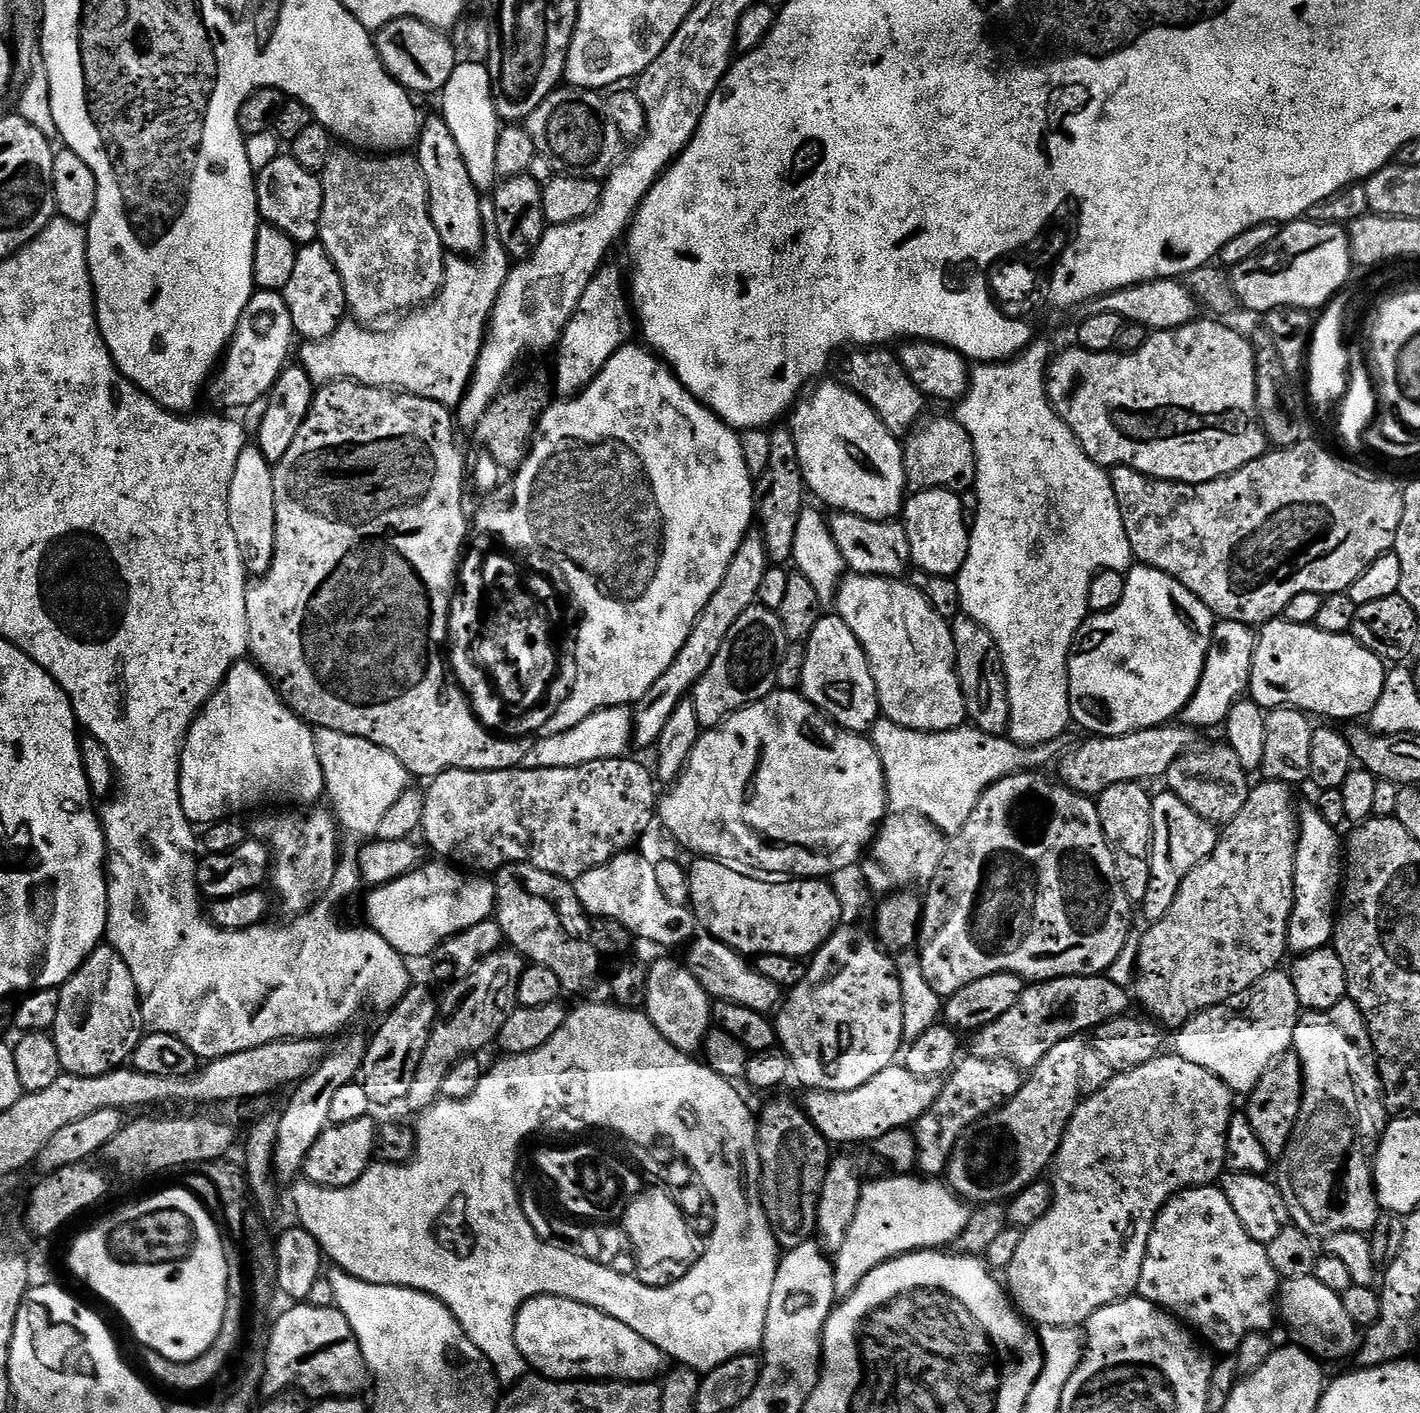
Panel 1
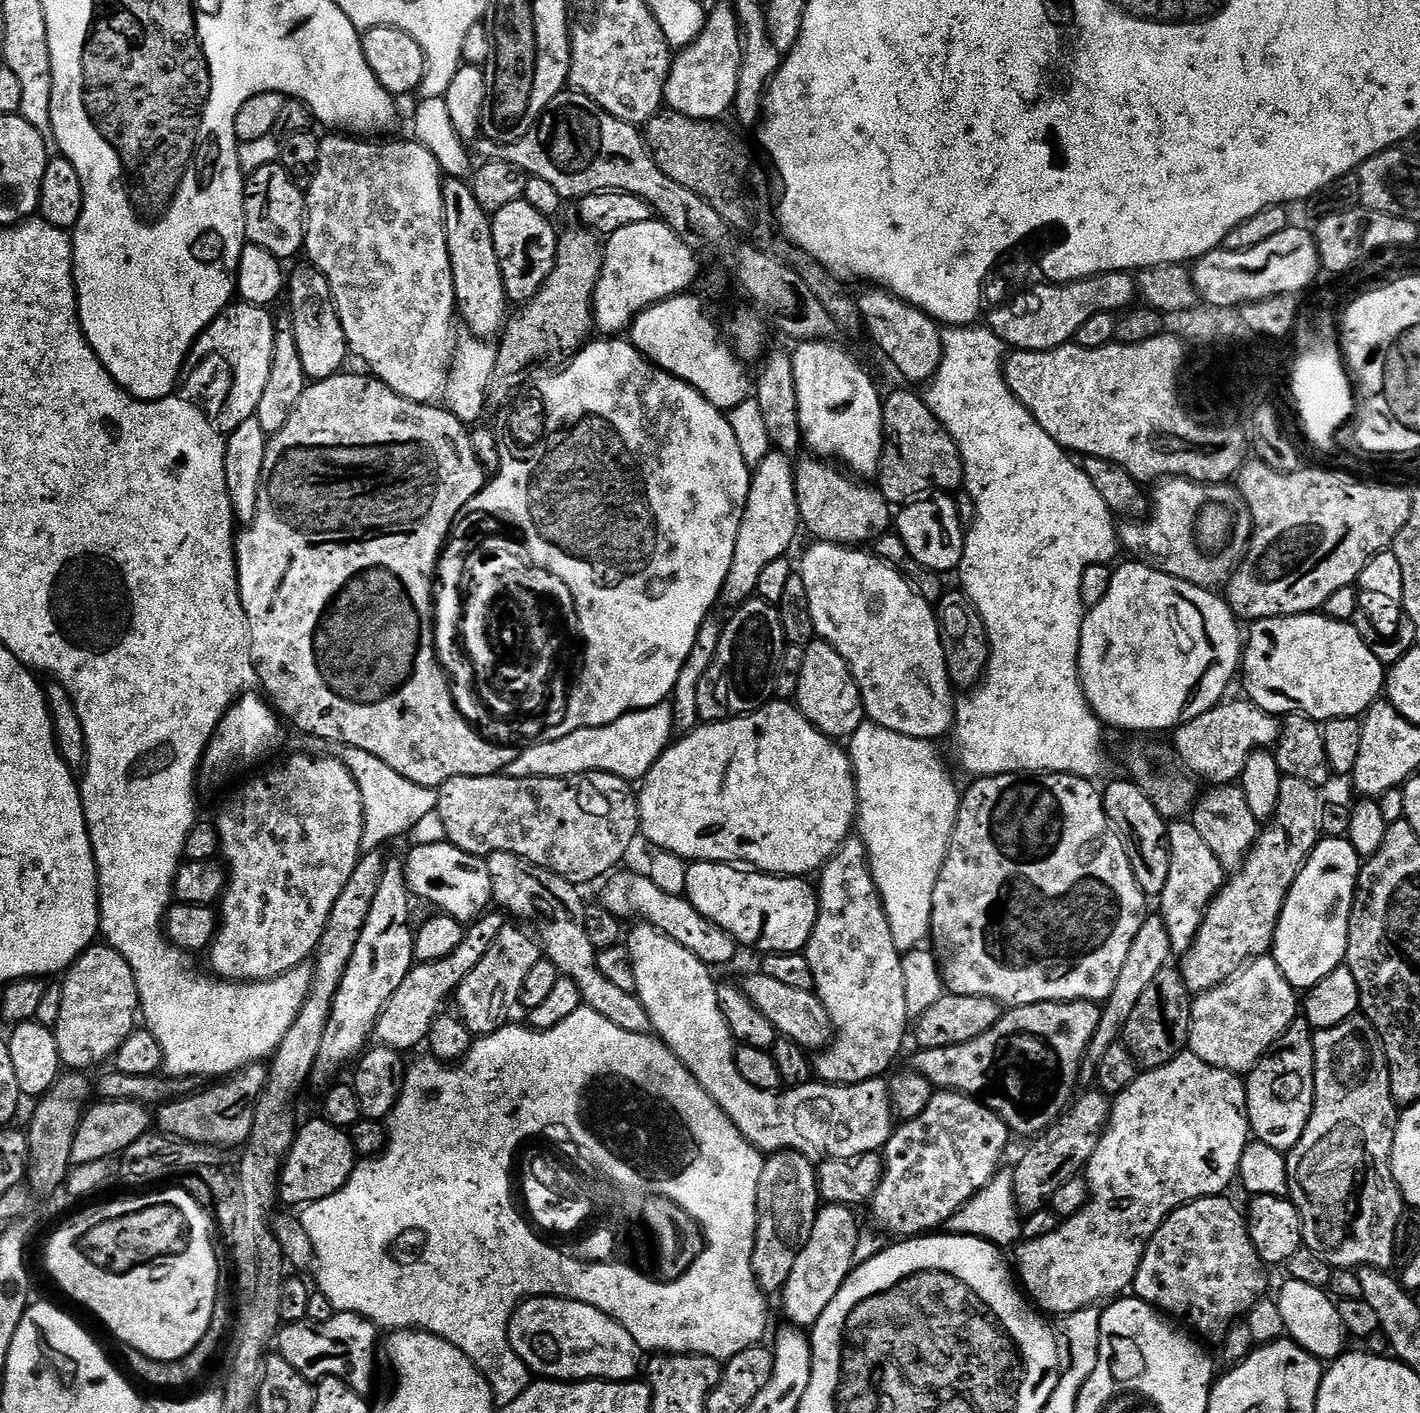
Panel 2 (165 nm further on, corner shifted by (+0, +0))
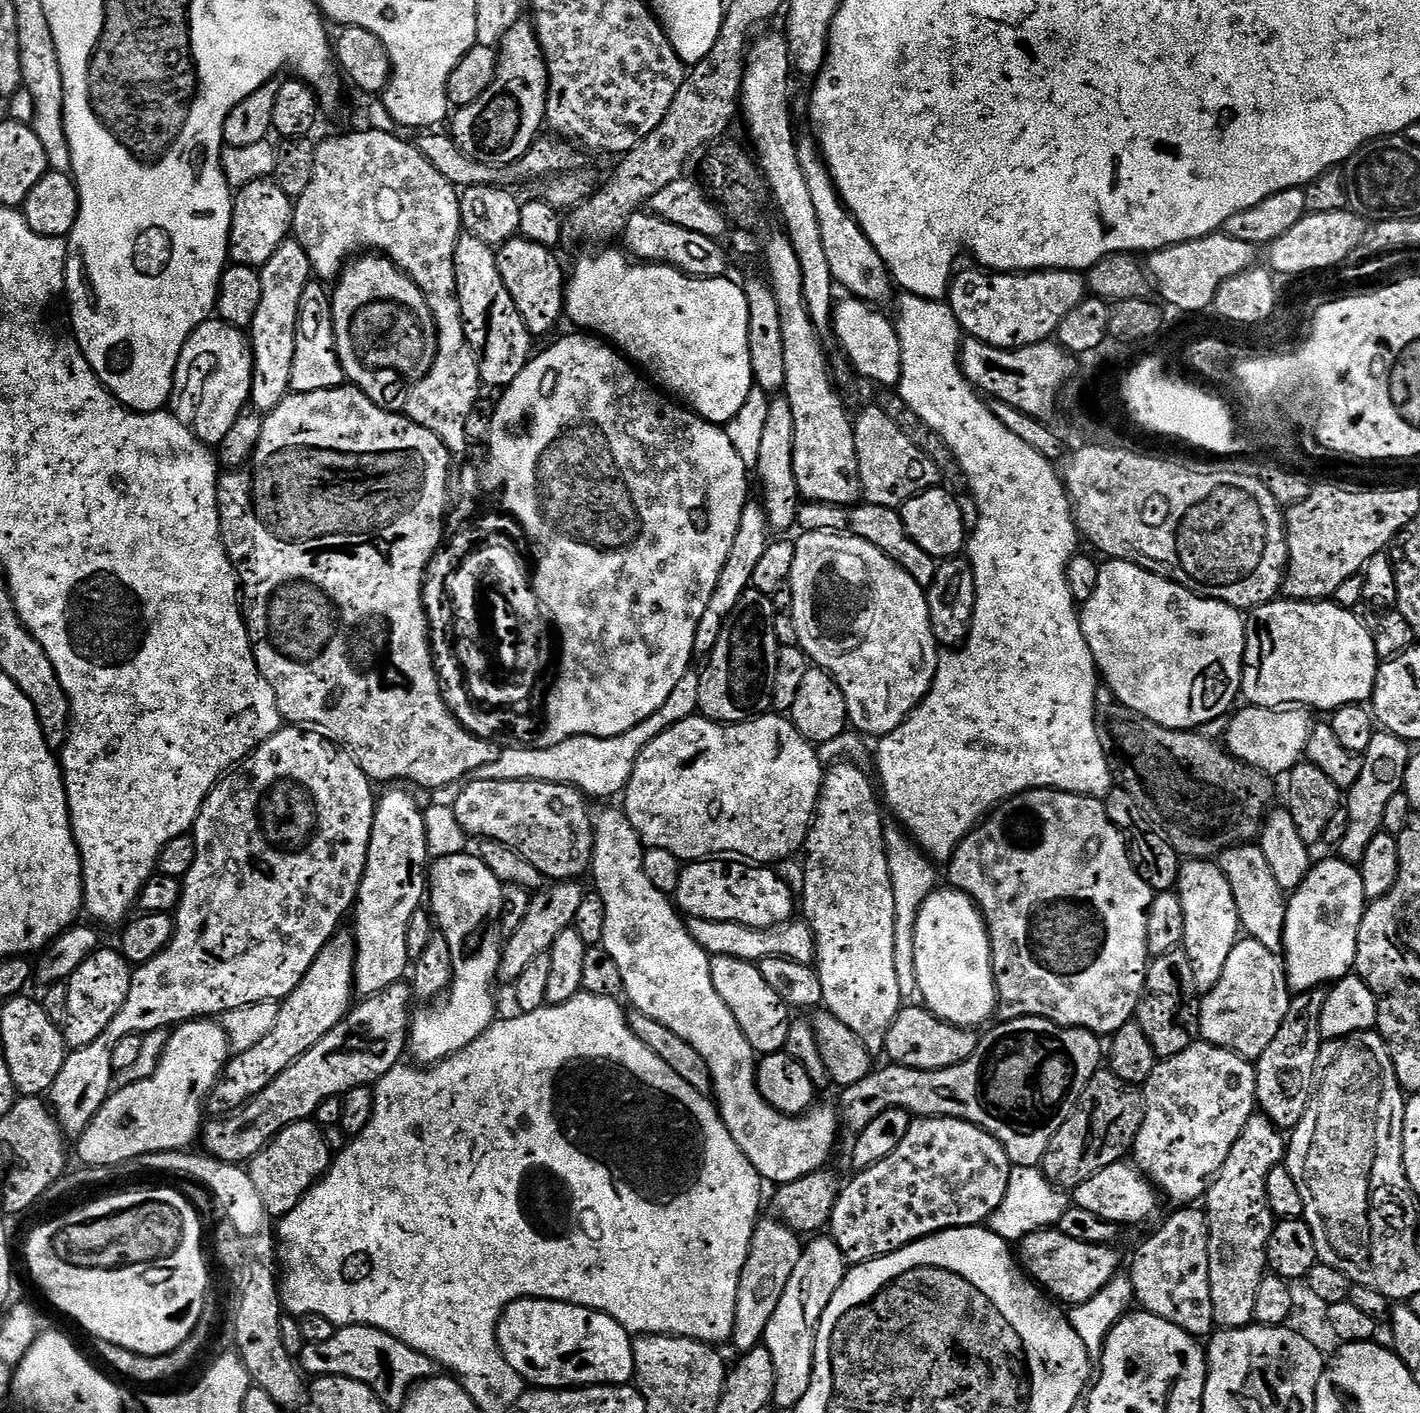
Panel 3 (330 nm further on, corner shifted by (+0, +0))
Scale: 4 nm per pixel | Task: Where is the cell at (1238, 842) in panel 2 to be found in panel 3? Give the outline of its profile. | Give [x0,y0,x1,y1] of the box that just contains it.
[1218,843,1288,953]

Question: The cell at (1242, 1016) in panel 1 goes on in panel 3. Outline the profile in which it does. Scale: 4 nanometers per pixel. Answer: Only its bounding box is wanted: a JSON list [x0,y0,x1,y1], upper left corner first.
[1199,938,1291,1062]

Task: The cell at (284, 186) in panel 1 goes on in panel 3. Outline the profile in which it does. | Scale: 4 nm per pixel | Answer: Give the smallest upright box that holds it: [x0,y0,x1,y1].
[229,178,293,270]

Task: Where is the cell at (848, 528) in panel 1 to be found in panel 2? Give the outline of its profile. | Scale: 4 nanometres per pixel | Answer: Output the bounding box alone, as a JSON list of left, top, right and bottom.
[795,458,894,546]

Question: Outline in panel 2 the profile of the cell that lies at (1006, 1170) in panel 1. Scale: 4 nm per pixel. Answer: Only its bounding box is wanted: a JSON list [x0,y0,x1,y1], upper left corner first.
[1088,914,1174,1058]

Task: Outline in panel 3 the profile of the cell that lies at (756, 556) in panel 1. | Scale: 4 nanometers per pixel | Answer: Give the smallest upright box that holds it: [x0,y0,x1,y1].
[754,399,802,534]

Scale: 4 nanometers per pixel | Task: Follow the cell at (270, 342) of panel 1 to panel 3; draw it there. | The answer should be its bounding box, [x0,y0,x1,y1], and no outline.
[169,318,253,446]

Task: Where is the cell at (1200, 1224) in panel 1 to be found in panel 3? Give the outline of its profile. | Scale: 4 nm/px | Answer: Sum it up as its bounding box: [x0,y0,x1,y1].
[1130,1206,1216,1338]

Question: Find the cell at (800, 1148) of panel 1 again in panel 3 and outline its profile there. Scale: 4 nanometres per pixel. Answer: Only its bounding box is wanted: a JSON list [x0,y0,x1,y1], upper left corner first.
[731,1218,804,1354]

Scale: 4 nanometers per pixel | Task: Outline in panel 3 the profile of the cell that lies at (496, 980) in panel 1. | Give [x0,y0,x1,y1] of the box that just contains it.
[500,880,586,982]

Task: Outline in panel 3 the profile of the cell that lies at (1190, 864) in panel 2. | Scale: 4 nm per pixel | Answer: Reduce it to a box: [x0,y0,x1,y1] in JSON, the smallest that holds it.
[1174,859,1242,994]

